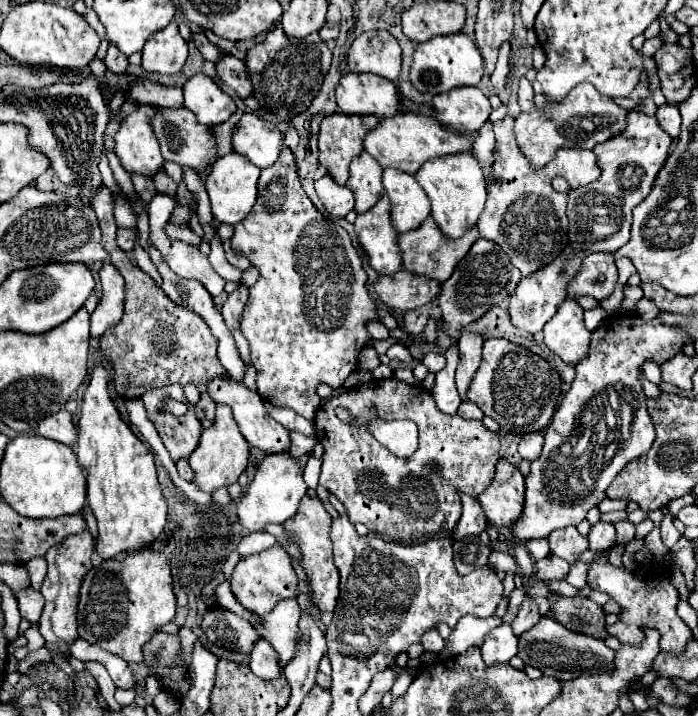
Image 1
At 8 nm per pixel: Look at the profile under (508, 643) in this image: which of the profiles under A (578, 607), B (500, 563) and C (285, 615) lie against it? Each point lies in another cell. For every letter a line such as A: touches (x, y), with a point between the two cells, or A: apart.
A: apart
B: apart
C: apart

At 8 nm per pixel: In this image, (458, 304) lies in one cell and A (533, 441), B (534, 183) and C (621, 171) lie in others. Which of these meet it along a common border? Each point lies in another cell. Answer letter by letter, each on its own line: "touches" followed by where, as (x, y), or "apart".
A: apart
B: touches (505, 252)
C: touches (516, 286)

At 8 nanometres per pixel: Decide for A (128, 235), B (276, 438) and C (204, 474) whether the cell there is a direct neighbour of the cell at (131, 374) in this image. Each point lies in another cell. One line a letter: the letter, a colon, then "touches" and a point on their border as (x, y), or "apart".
A: touches (117, 243)
B: touches (206, 388)
C: touches (214, 411)

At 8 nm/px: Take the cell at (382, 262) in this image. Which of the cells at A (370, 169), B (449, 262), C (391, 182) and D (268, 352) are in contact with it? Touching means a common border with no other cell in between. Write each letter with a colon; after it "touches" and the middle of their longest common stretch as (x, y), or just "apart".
A: touches (372, 206)
B: touches (400, 250)
C: touches (389, 214)
D: touches (361, 254)

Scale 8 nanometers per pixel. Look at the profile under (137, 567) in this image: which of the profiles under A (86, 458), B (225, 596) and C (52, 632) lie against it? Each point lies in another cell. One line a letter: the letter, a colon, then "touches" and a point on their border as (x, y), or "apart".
A: touches (136, 550)
B: apart
C: touches (78, 601)

